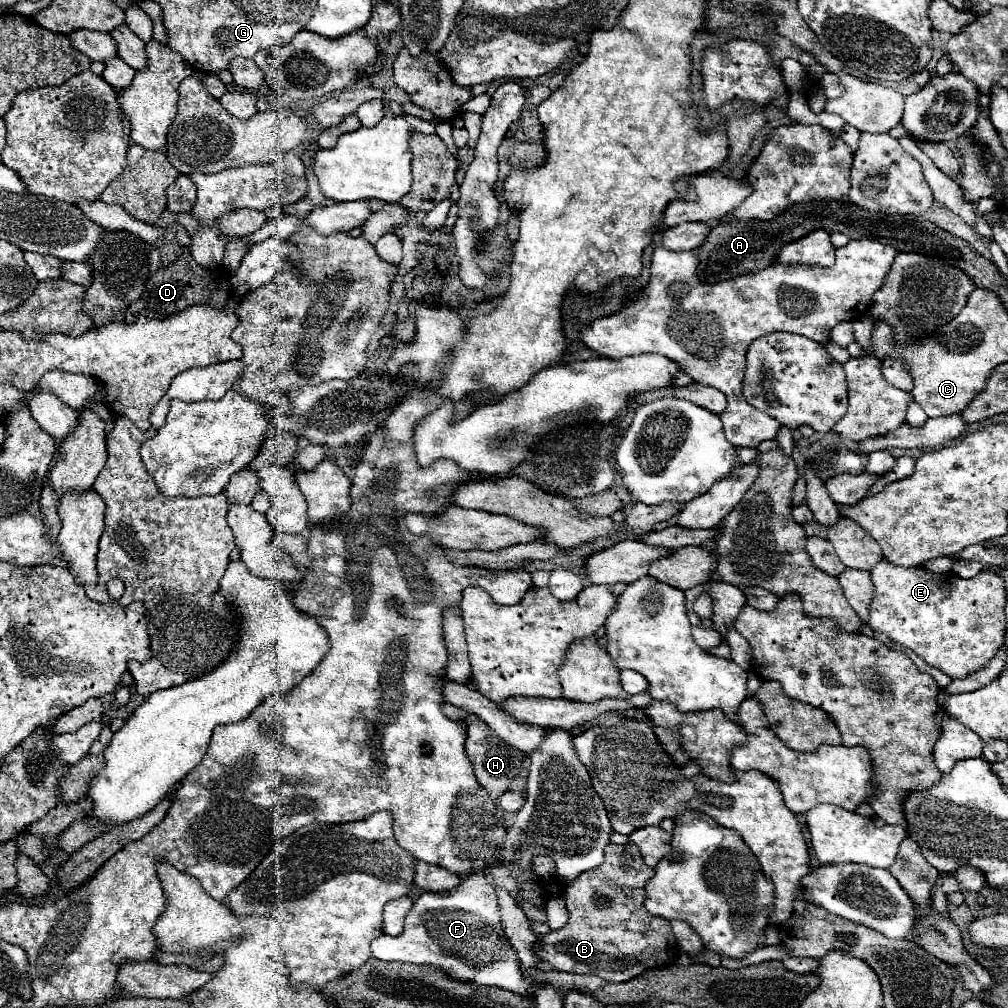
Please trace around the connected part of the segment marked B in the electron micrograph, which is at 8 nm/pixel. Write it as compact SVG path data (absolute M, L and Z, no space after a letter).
M609 843L605 847L605 861L601 867L589 869L583 875L579 875L573 883L563 887L563 899L567 903L569 911L569 923L559 931L549 931L539 939L539 945L533 947L533 953L537 959L547 961L557 971L567 973L587 973L597 975L611 983L621 983L639 977L643 971L653 967L669 967L673 965L681 951L675 943L675 935L671 931L671 925L667 919L649 915L645 909L645 883L655 875L653 869L649 869L639 853L639 847L633 843L625 845L613 845Z

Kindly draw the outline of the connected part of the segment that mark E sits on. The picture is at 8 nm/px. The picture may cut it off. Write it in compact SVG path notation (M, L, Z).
M879 561L871 571L875 597L871 601L869 625L875 631L889 635L895 643L913 649L929 665L941 669L951 679L961 679L981 669L1005 641L1005 583L995 571L981 571L971 579L957 579L953 573L933 573L925 567L899 567L889 561Z

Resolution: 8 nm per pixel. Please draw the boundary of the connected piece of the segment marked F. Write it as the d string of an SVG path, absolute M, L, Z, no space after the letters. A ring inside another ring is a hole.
M503 867L493 871L479 871L465 877L455 889L443 893L423 893L415 899L405 917L405 931L399 937L381 935L371 943L375 959L405 961L417 965L431 965L443 969L447 975L479 985L493 985L525 995L527 983L521 975L517 951L509 945L501 929L495 885L503 885L517 897L515 881Z

